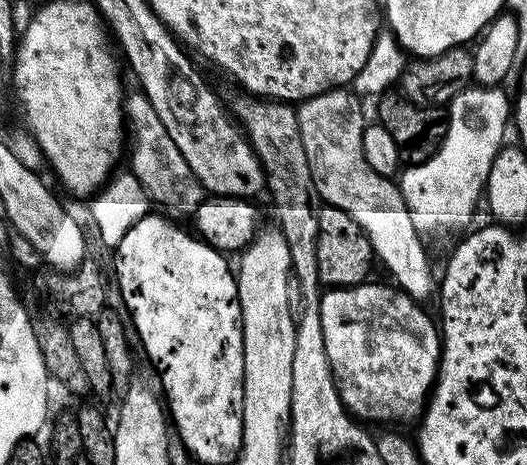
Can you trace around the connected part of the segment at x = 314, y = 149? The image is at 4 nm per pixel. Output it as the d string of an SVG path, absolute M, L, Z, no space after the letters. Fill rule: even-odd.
M338 88L296 107L303 152L307 152L307 164L311 164L313 188L322 203L347 212L363 228L367 240L371 240L376 261L393 273L392 281L403 293L421 304L424 298L435 294L433 266L421 243L423 235L411 222L398 183L382 174L370 159L370 163L365 159L365 118L359 103L357 94Z

